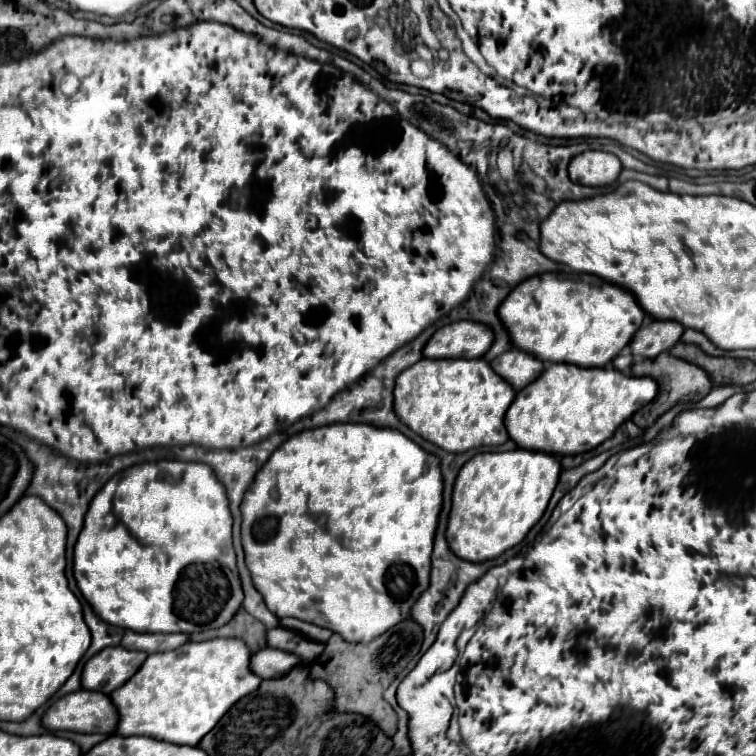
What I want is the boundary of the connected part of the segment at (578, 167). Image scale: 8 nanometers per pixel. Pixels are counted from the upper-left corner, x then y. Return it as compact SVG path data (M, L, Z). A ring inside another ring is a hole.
M584 151L572 159L568 165L568 175L574 183L602 187L610 185L618 179L622 171L622 163L616 155L604 151Z

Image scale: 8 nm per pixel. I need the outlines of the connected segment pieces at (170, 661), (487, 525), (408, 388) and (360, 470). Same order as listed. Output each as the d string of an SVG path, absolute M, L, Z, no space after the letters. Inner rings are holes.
M210 639L202 643L186 643L174 651L148 655L140 671L136 671L136 675L128 679L124 687L118 687L110 695L112 703L116 703L116 711L120 711L120 731L116 731L116 735L142 735L176 745L196 745L238 699L256 691L260 681L262 679L250 671L250 651L240 639Z
M514 449L506 453L478 453L468 459L454 483L446 539L452 553L482 563L518 545L544 515L558 483L560 463L540 451Z
M420 359L396 377L394 387L394 411L400 421L448 453L506 443L504 415L512 399L512 387L484 359Z
M338 423L338 425L324 425L318 429L314 427L282 443L270 455L268 463L264 463L260 475L256 475L256 483L248 487L248 495L244 495L240 511L242 511L242 547L246 551L246 567L252 575L252 583L256 583L256 589L263 596L266 607L276 617L296 617L300 621L330 629L342 635L350 643L364 643L364 641L370 643L380 633L388 631L388 627L400 623L400 619L408 619L412 603L416 603L416 599L428 587L430 555L432 555L440 505L442 505L442 475L440 475L438 457L426 453L402 433L364 423L352 423L352 425Z

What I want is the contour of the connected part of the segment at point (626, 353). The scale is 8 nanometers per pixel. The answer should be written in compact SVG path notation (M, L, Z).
M626 346L617 356L612 359L612 367L616 367L618 371L630 373L630 365L632 365L632 355L630 346Z

